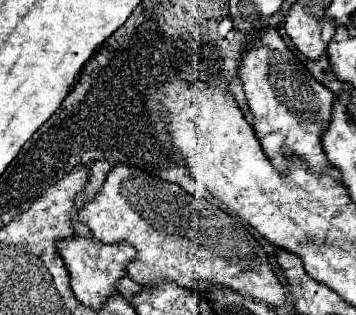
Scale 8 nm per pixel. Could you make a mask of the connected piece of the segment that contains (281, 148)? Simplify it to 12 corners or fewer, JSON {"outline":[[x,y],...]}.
{"outline":[[274,27],[244,47],[252,127],[282,173],[328,159],[334,93]]}

